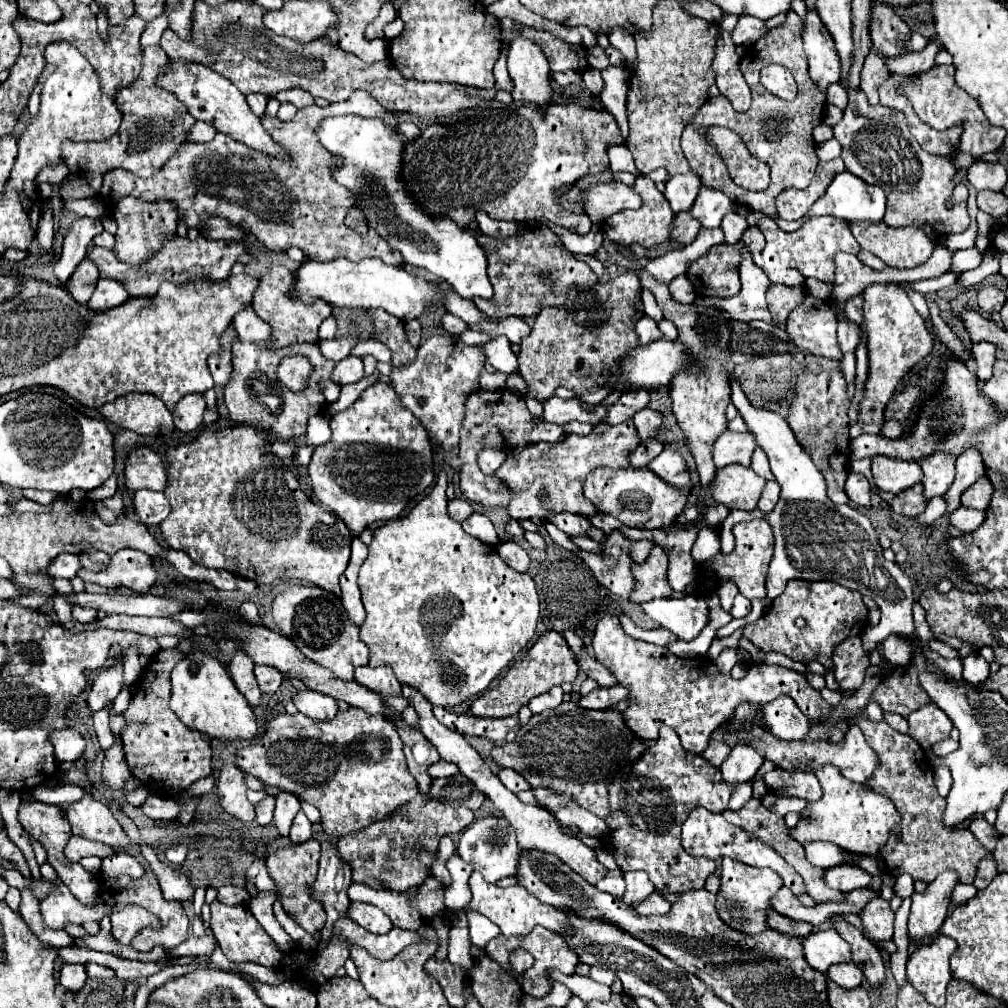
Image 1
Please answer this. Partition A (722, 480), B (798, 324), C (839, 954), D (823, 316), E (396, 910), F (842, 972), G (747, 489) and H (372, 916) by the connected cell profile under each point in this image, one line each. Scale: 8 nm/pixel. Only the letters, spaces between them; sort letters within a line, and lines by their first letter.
A G
B D
C
E
F
H

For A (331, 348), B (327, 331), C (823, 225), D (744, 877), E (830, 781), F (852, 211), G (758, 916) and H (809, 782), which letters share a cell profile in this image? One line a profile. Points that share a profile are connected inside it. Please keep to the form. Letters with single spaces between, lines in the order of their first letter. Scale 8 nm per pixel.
A
B
C
D G
E
F
H

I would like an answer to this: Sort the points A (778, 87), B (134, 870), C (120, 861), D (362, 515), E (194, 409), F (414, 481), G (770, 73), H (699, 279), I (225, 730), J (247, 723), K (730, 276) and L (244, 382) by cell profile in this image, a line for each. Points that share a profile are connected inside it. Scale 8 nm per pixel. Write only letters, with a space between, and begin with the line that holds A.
A G
B C
D F
E
H K
I J
L

